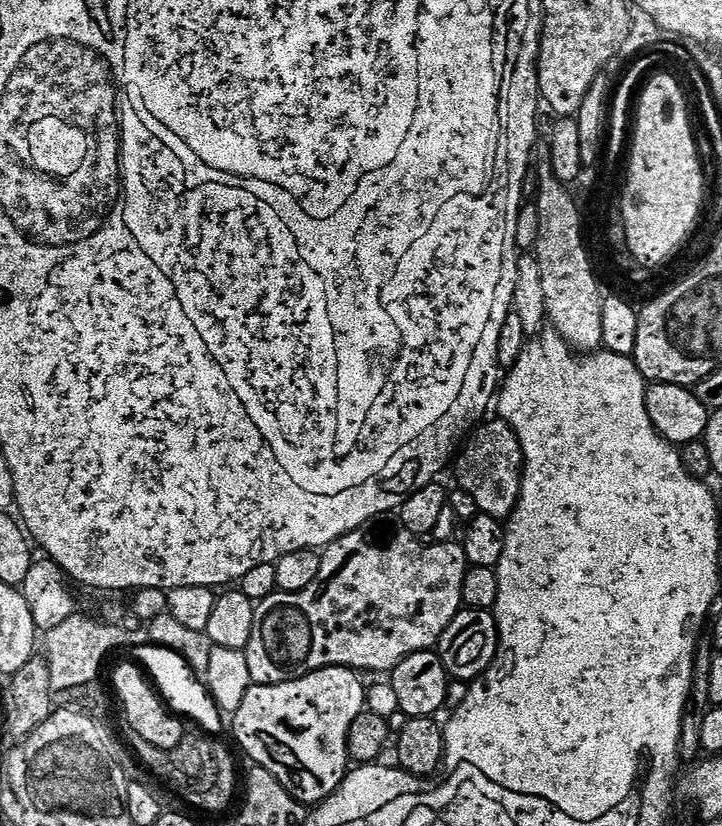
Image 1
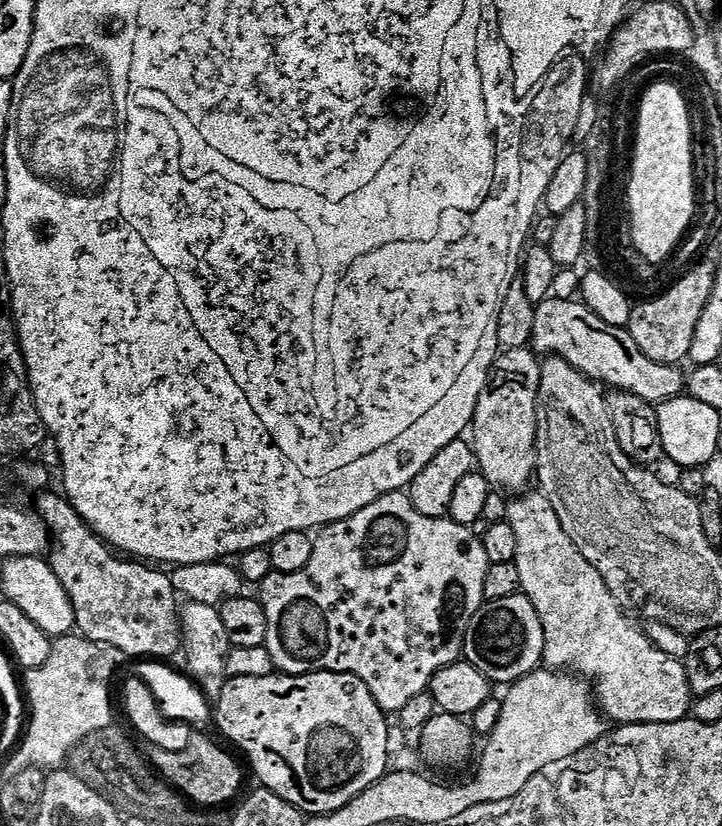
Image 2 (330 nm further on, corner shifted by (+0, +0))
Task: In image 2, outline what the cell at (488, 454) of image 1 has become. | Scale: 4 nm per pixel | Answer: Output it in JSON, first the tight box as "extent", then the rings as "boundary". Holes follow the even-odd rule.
{"extent":[506,491,694,726],"boundary":[[[529,491],[527,494],[517,495],[515,499],[509,503],[506,523],[510,526],[514,526],[514,534],[518,537],[518,554],[516,555],[514,563],[520,578],[520,592],[526,598],[530,598],[534,610],[538,610],[538,618],[542,618],[542,630],[544,631],[543,663],[547,665],[549,669],[563,670],[587,681],[594,689],[594,696],[598,701],[598,707],[601,713],[603,713],[609,721],[616,720],[612,722],[615,722],[617,725],[670,724],[675,726],[679,720],[683,720],[689,715],[690,709],[694,703],[694,697],[690,690],[690,682],[686,678],[686,670],[684,669],[683,663],[681,663],[677,657],[666,654],[654,641],[648,639],[647,631],[645,631],[643,627],[640,629],[639,626],[635,624],[637,621],[633,619],[625,609],[620,607],[620,603],[617,602],[612,591],[606,586],[602,574],[598,574],[598,570],[594,570],[594,566],[590,562],[586,562],[586,558],[582,558],[578,546],[574,546],[574,542],[570,542],[566,530],[562,530],[562,522],[558,518],[554,506],[549,502],[548,497],[541,494],[539,491],[536,491],[537,493],[531,492],[532,491]]]}

